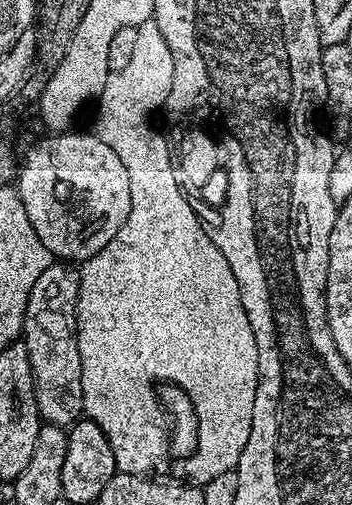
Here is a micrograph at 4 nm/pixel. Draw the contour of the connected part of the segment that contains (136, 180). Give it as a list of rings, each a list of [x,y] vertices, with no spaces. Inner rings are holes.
[[[153,18],[144,21],[134,28],[137,41],[133,48],[132,58],[126,63],[124,70],[111,72],[108,82],[104,86],[101,96],[96,101],[98,117],[94,120],[93,135],[100,138],[100,142],[108,142],[116,155],[124,162],[124,170],[128,170],[128,186],[132,190],[132,206],[128,210],[128,218],[120,230],[92,258],[88,258],[82,265],[78,274],[80,286],[78,287],[78,345],[80,346],[80,366],[82,367],[82,385],[84,386],[84,402],[82,411],[100,430],[104,430],[104,438],[108,438],[108,446],[112,446],[112,458],[116,458],[118,472],[127,472],[133,476],[147,475],[150,468],[150,452],[162,452],[166,444],[162,440],[150,440],[150,420],[162,424],[170,420],[174,429],[170,436],[176,443],[182,444],[182,464],[174,468],[175,477],[185,477],[187,481],[201,486],[212,482],[219,474],[233,472],[238,467],[238,459],[244,450],[244,442],[248,442],[248,434],[252,430],[252,402],[256,402],[256,386],[258,385],[258,351],[256,350],[256,334],[252,334],[252,326],[248,326],[248,314],[244,314],[244,306],[240,302],[240,290],[236,278],[232,274],[232,266],[228,266],[228,258],[220,254],[216,242],[212,242],[207,225],[203,224],[199,213],[194,213],[188,197],[182,193],[178,185],[178,176],[174,173],[176,161],[172,155],[172,144],[154,129],[150,119],[154,111],[161,109],[166,103],[168,94],[172,90],[172,74],[174,73],[174,59],[168,50],[168,42],[164,42],[164,34],[160,34],[160,26],[156,26]],[[150,396],[155,400],[150,404]]]

